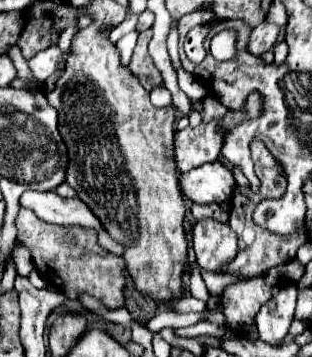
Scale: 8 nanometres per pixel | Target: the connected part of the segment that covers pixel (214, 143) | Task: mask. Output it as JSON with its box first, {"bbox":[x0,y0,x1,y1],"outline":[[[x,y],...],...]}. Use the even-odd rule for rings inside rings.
{"bbox":[174,93,260,173],"outline":[[[252,93],[248,97],[248,107],[244,113],[226,113],[224,121],[216,125],[212,123],[200,123],[198,127],[186,127],[182,131],[174,133],[174,163],[180,173],[186,173],[194,167],[200,167],[204,163],[212,163],[220,157],[222,139],[240,117],[258,117],[260,115],[260,95]]]}

